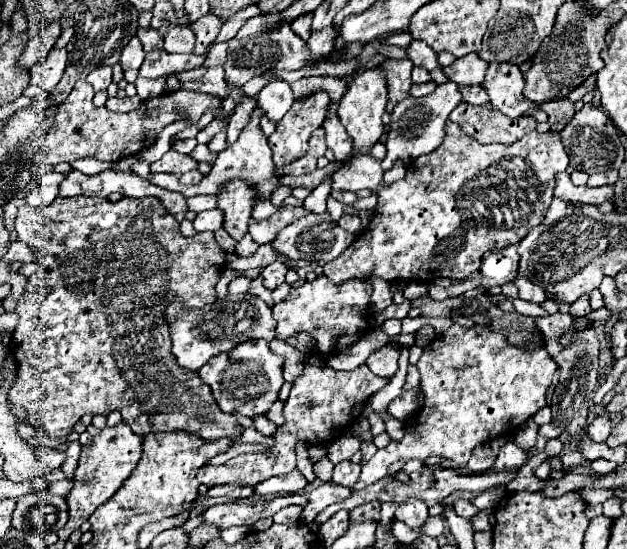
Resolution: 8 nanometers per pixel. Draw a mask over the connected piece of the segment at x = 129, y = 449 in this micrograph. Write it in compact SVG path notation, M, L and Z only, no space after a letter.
M123 423L101 429L101 433L93 439L93 445L83 447L79 467L73 477L75 485L67 495L67 505L69 505L69 523L65 525L67 533L79 529L81 523L87 521L101 503L105 503L107 499L111 499L111 495L115 495L115 491L125 483L129 473L139 463L141 451L143 451L143 439L131 433L131 429L127 429L127 425Z

